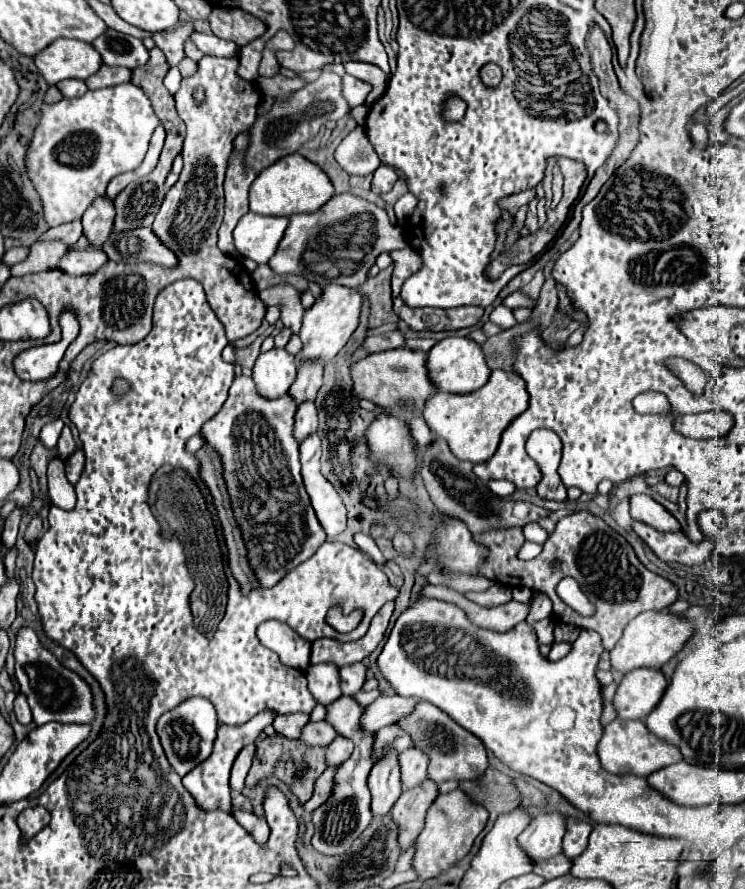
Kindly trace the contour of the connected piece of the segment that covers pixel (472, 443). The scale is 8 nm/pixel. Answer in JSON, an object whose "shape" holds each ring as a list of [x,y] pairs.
{"shape":[[[493,371],[489,381],[467,395],[453,395],[453,393],[435,393],[425,401],[423,417],[429,425],[429,429],[443,437],[453,455],[471,461],[471,463],[483,463],[489,457],[493,457],[503,429],[515,419],[519,413],[523,413],[529,405],[529,393],[525,389],[525,381],[513,373],[513,371]]]}

